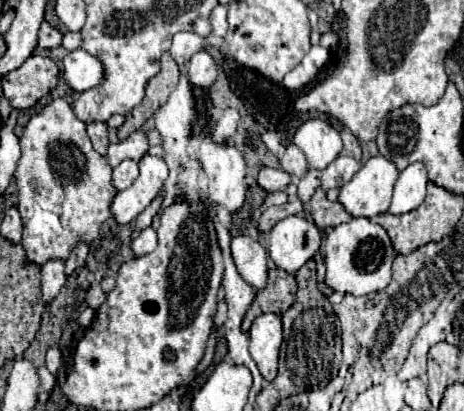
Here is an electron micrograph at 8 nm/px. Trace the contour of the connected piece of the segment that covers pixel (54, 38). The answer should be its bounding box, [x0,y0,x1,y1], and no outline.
[38,20,62,48]

